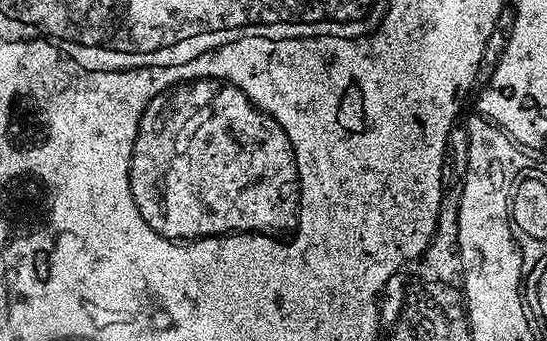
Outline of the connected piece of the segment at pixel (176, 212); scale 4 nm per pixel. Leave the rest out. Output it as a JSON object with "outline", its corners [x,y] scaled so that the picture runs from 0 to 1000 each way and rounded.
{"outline":[[[364,232],[335,243],[309,267],[287,279],[263,320],[252,387],[245,405],[245,446],[234,460],[234,510],[241,589],[256,636],[274,669],[320,707],[378,701],[389,689],[490,689],[495,695],[530,695],[545,672],[545,499],[537,481],[534,425],[512,378],[512,367],[494,337],[483,334],[473,314],[437,255],[395,232]]]}

